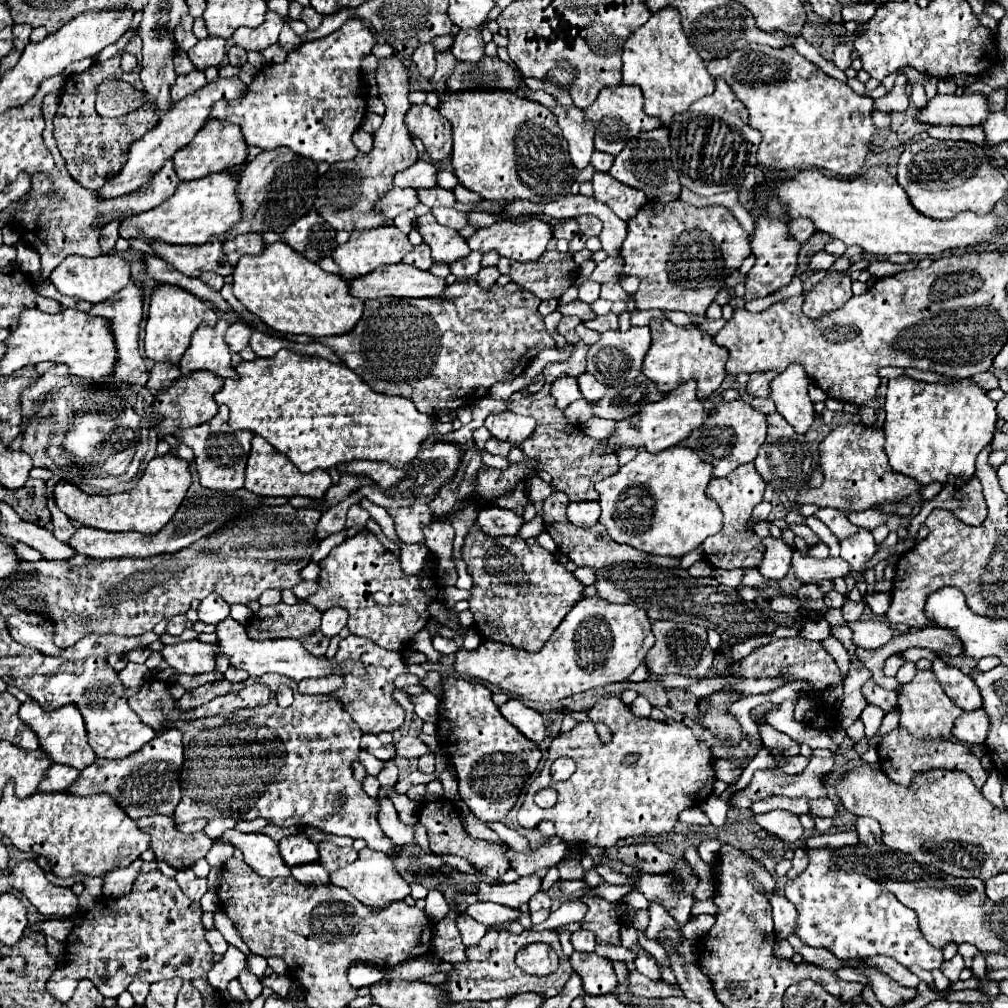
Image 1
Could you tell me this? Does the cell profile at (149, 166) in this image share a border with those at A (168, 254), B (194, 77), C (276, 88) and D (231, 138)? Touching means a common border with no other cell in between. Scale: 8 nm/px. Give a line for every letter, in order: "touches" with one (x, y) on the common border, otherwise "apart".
A: apart
B: touches (191, 93)
C: touches (226, 100)
D: touches (190, 140)

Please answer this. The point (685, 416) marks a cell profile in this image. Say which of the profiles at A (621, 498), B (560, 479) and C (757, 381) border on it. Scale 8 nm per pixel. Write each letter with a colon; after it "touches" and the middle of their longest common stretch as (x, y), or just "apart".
A: touches (659, 451)
B: touches (608, 450)
C: apart

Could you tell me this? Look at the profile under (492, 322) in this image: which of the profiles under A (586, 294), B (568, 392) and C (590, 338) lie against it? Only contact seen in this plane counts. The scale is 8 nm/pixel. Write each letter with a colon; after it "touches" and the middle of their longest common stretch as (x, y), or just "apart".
A: apart
B: apart
C: apart

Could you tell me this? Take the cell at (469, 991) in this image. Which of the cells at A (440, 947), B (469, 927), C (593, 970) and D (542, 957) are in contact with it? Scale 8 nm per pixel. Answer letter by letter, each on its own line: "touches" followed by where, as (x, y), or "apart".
A: touches (465, 956)
B: touches (479, 941)
C: touches (570, 965)
D: touches (532, 974)

